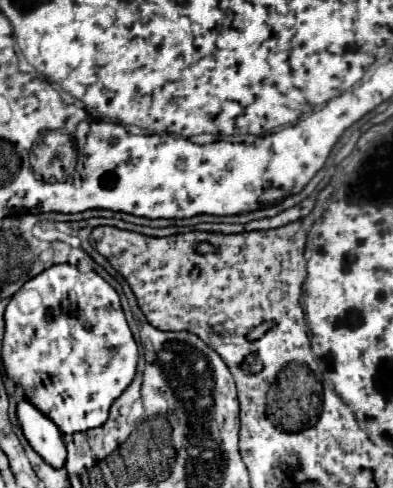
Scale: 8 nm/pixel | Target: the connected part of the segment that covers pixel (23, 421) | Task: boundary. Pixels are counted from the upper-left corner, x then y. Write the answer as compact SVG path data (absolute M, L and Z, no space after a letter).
M25 398L17 406L17 416L31 448L55 470L63 468L67 452L59 428Z

